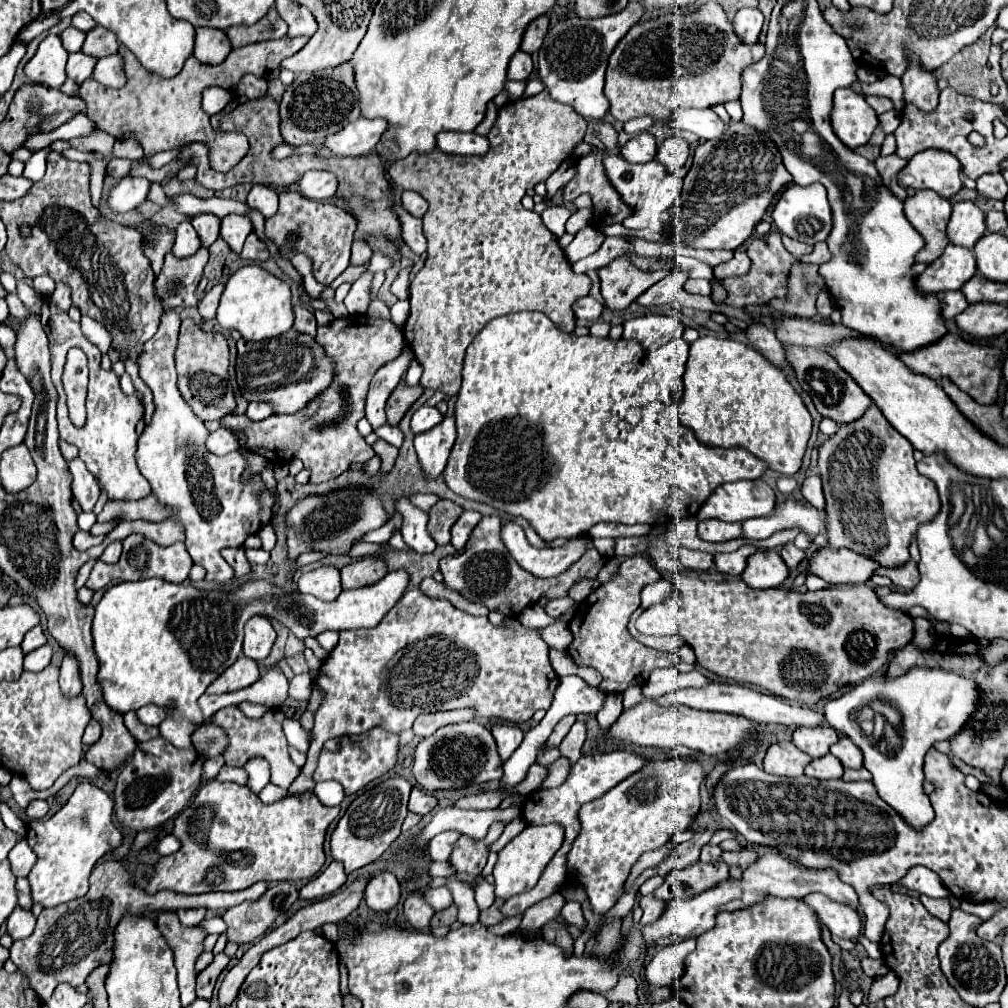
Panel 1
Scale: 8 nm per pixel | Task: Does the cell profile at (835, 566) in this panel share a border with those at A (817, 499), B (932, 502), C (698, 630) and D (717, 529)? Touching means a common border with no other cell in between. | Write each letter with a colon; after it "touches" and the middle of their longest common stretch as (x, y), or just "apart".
A: apart
B: touches (856, 552)
C: touches (850, 584)
D: apart

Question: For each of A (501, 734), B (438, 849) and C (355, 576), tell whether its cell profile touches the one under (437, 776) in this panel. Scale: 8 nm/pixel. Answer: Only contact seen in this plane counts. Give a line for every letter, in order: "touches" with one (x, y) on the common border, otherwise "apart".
A: touches (495, 744)
B: apart
C: apart

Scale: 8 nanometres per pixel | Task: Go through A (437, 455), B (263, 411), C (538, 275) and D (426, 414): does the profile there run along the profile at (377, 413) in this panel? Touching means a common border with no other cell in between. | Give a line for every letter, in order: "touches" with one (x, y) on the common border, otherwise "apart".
A: apart
B: apart
C: touches (387, 400)
D: apart

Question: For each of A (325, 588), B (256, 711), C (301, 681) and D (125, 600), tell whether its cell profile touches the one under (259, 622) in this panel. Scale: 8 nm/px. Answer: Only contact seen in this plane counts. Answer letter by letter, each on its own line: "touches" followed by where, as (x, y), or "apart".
A: apart
B: apart
C: apart
D: touches (244, 625)

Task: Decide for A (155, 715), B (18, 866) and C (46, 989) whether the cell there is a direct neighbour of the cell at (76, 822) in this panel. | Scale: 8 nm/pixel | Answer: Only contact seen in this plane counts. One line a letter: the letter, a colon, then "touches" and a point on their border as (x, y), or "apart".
A: apart
B: touches (34, 852)
C: touches (74, 898)

